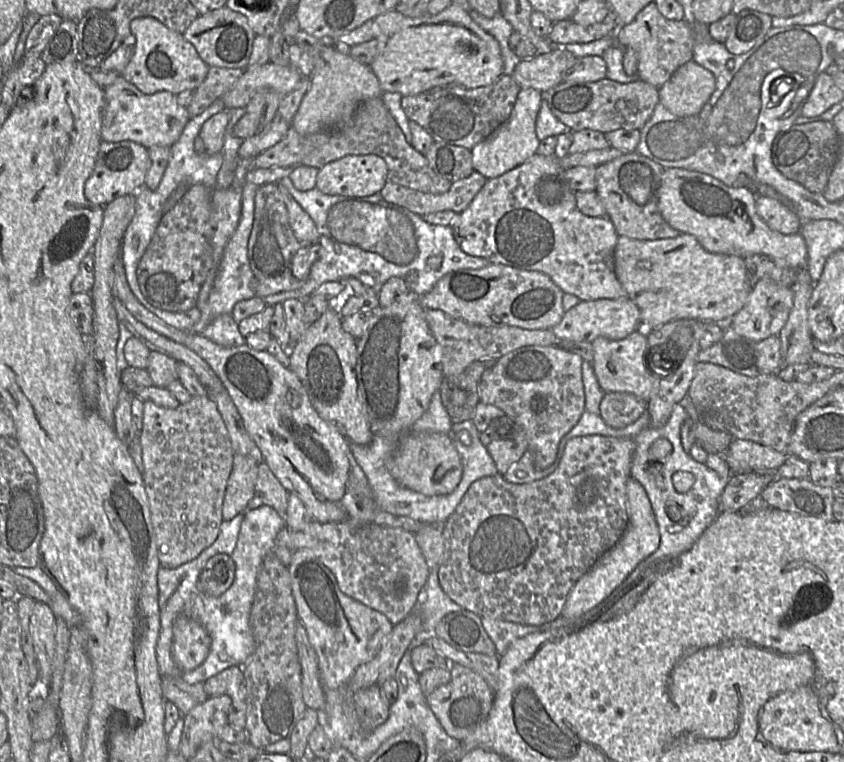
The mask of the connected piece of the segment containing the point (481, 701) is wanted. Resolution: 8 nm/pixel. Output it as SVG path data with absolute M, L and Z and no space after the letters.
M453 663L451 679L426 697L426 702L443 730L462 741L468 738L487 719L494 701L494 691L485 679L473 670Z

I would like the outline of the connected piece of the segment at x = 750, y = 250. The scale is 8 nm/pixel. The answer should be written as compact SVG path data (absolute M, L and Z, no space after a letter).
M665 169L656 191L663 219L681 233L692 235L702 247L715 254L746 258L760 254L796 271L796 285L813 284L807 270L808 253L800 233L783 235L771 230L756 211L757 195L746 187L731 187L701 172Z

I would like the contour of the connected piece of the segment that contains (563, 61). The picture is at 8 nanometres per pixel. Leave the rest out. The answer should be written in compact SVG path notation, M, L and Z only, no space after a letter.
M555 48L548 53L521 60L511 77L521 88L546 92L562 82L563 73L575 58L570 52Z

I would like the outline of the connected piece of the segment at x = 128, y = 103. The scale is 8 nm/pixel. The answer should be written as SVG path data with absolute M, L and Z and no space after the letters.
M118 76L111 85L104 88L104 96L102 141L131 140L146 148L153 145L171 147L190 119L187 108L177 102L175 94L169 91L145 94L122 76Z

